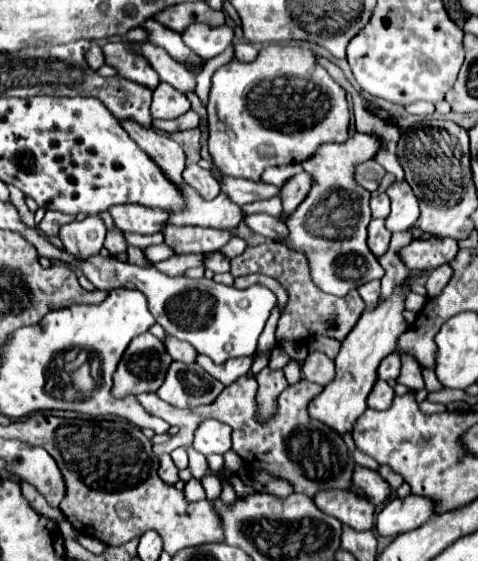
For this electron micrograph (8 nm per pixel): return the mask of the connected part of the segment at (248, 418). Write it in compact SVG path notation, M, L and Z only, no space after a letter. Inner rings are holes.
M239 377L231 385L227 385L219 397L201 407L193 409L175 409L163 399L159 399L155 393L141 393L137 401L143 405L143 409L155 417L161 417L169 425L179 427L179 433L165 445L153 445L155 455L171 453L175 447L191 445L193 431L203 423L203 419L217 419L221 423L227 423L233 429L233 449L237 455L249 455L249 467L255 471L269 471L275 477L285 477L293 483L297 493L315 495L315 491L321 489L349 489L351 487L351 471L355 463L351 461L347 447L335 431L329 427L323 427L323 423L311 419L307 415L309 401L321 391L319 385L301 379L295 385L289 385L279 397L277 397L277 411L265 421L257 421L257 381L255 377Z

